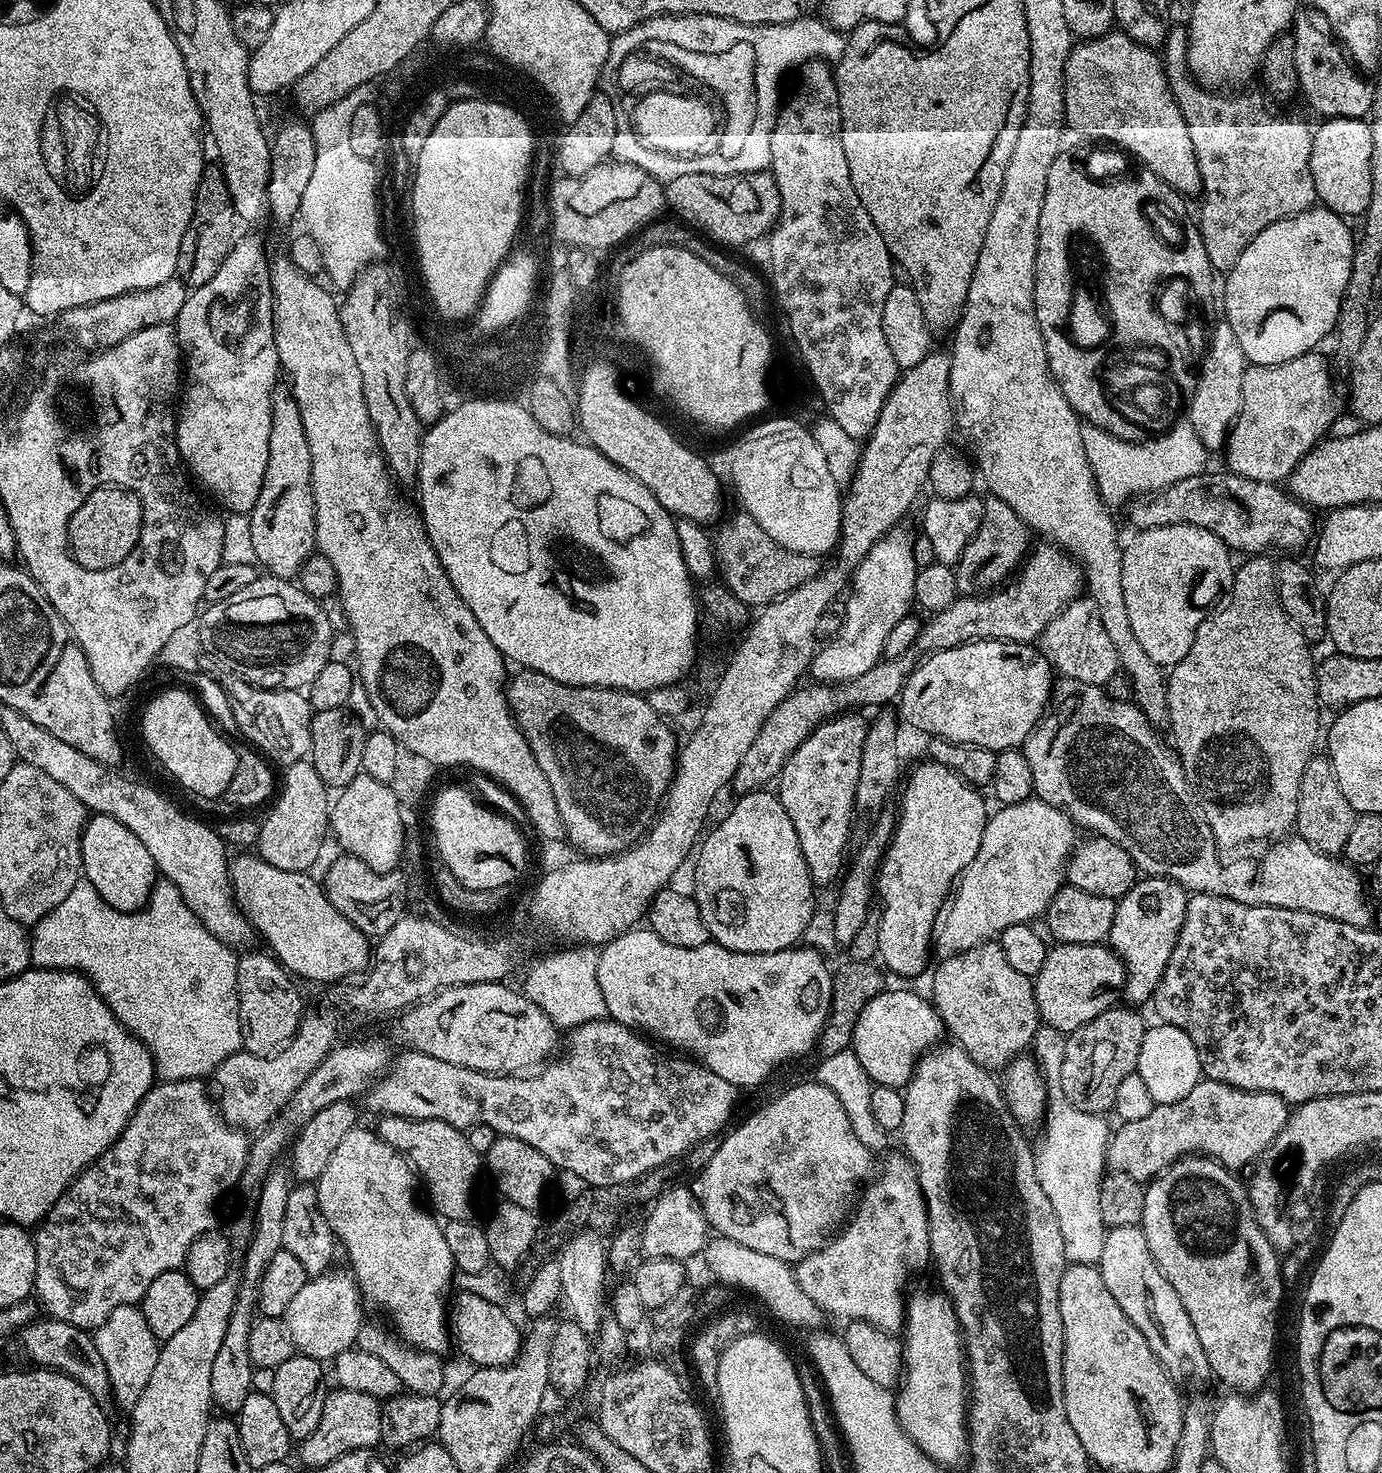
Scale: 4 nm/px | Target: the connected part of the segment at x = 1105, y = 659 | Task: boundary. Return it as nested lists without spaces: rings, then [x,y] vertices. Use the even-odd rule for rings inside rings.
[[[1077,598],[1060,611],[1046,626],[1038,647],[1060,676],[1069,676],[1078,682],[1104,686],[1120,668],[1114,642],[1110,642],[1096,604],[1090,598]]]

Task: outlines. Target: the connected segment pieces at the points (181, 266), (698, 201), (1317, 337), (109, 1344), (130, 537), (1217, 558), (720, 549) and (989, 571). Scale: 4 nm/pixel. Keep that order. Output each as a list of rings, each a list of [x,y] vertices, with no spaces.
[[[216,162],[205,163],[194,198],[194,214],[190,218],[190,226],[186,226],[186,234],[182,234],[182,246],[178,250],[176,267],[177,273],[183,274],[192,288],[210,282],[210,278],[218,274],[218,266],[226,262],[238,239],[236,224],[238,225],[236,207],[232,204],[230,190],[226,186],[224,169]]]
[[[771,171],[750,172],[743,176],[715,176],[714,174],[678,174],[678,178],[664,184],[664,203],[673,208],[675,215],[689,228],[699,229],[709,241],[729,249],[744,244],[747,240],[767,237],[776,219],[780,217],[780,195]]]
[[[1313,206],[1306,212],[1266,226],[1266,230],[1238,254],[1238,262],[1234,262],[1222,280],[1222,312],[1224,308],[1223,319],[1230,330],[1234,330],[1249,365],[1290,362],[1290,358],[1298,358],[1323,345],[1340,313],[1357,249],[1354,232],[1348,229],[1348,224],[1345,217],[1336,215],[1329,208]]]
[[[137,1305],[118,1306],[93,1335],[96,1348],[106,1364],[111,1384],[111,1397],[125,1408],[136,1404],[151,1371],[157,1362],[160,1342],[146,1323],[144,1312]]]
[[[108,488],[96,492],[64,530],[66,556],[84,572],[110,572],[130,560],[136,546],[142,542],[144,526],[146,504],[136,492],[128,488]]]
[[[1175,524],[1174,526],[1154,526],[1142,528],[1135,533],[1132,541],[1123,545],[1124,557],[1122,558],[1122,594],[1126,598],[1126,614],[1130,614],[1130,630],[1134,630],[1134,638],[1142,645],[1142,650],[1154,658],[1154,662],[1161,666],[1171,666],[1182,662],[1186,653],[1190,650],[1190,642],[1194,642],[1194,634],[1202,622],[1206,622],[1208,615],[1220,608],[1228,600],[1228,592],[1232,589],[1232,574],[1234,571],[1233,553],[1210,530],[1202,530],[1202,526],[1190,526],[1189,524]]]
[[[736,510],[729,520],[721,519],[718,527],[720,529],[714,532],[714,547],[719,579],[746,605],[769,604],[790,590],[798,590],[798,586],[810,582],[821,570],[819,555],[796,553],[779,545],[743,510]]]
[[[988,494],[983,497],[982,522],[978,522],[978,534],[970,538],[962,558],[954,565],[956,570],[956,591],[961,596],[982,596],[1003,585],[1021,567],[1030,551],[1027,524],[1006,506],[1002,498]]]

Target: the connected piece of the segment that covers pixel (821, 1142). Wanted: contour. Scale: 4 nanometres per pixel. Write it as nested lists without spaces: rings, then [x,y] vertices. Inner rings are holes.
[[[811,1083],[796,1084],[793,1088],[786,1089],[781,1096],[774,1097],[769,1104],[762,1105],[757,1112],[750,1113],[736,1129],[733,1127],[720,1140],[714,1158],[710,1158],[710,1162],[706,1162],[704,1169],[696,1175],[690,1184],[692,1194],[704,1211],[704,1219],[708,1221],[709,1229],[713,1233],[719,1234],[725,1240],[738,1242],[742,1246],[750,1246],[750,1250],[758,1250],[758,1254],[770,1254],[770,1258],[785,1260],[790,1266],[824,1247],[829,1237],[847,1221],[861,1195],[862,1185],[874,1172],[874,1164],[872,1168],[873,1149],[867,1148],[862,1142],[862,1138],[858,1138],[858,1134],[854,1134],[854,1126],[850,1126],[850,1118],[846,1118],[846,1110],[842,1110],[842,1102],[838,1102],[838,1094],[834,1094],[834,1090],[830,1090],[824,1084]]]

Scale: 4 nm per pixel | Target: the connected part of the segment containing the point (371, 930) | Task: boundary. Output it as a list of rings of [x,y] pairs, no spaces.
[[[347,854],[340,857],[328,868],[328,873],[322,876],[324,895],[347,920],[354,922],[358,931],[369,938],[385,936],[406,915],[408,908],[408,880],[403,871],[375,872],[362,862],[362,858],[354,858]]]

